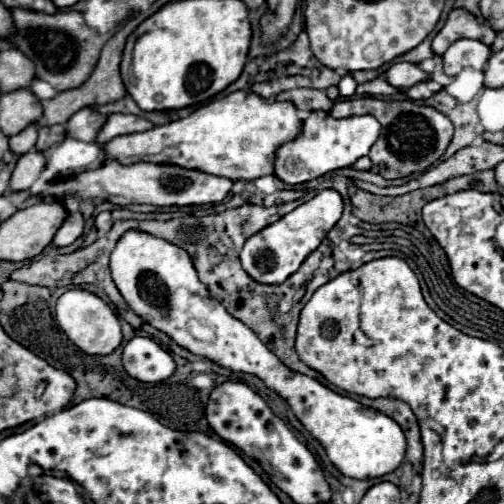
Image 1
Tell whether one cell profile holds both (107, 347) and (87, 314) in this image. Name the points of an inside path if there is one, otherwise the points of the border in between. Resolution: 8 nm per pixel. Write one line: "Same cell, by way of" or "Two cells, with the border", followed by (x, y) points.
Same cell, by way of (107, 327)

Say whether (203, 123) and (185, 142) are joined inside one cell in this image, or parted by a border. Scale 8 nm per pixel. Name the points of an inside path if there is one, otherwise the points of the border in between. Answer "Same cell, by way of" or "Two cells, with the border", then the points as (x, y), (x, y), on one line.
Same cell, by way of (191, 130)

